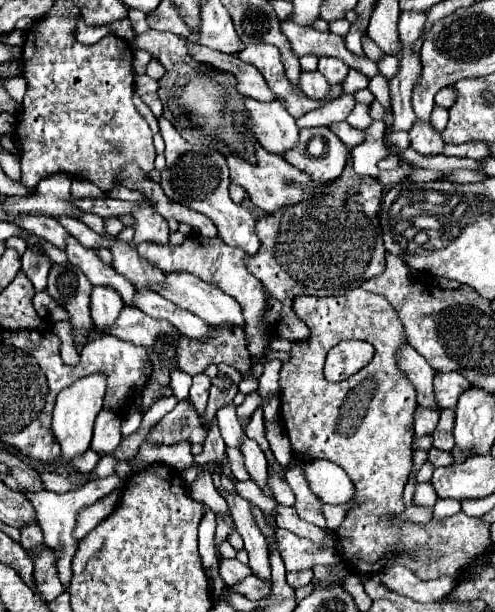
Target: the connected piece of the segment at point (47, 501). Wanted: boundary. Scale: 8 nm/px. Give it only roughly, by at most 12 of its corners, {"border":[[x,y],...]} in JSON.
{"border":[[116,474],[56,494],[24,492],[36,512],[44,544],[70,586],[78,540],[72,530],[84,506],[120,486]]}

